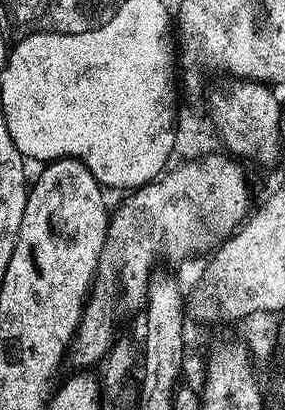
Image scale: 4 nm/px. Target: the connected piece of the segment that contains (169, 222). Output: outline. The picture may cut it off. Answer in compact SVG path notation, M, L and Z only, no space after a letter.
M214 153L200 159L180 162L177 165L180 167L172 166L154 183L146 183L144 187L130 192L124 198L127 200L116 211L114 208L107 225L107 240L99 254L97 278L87 305L83 308L79 332L75 334L73 346L69 351L70 362L72 359L79 366L76 368L94 368L107 354L111 344L116 342L117 335L111 332L115 327L115 283L119 283L119 291L129 306L142 308L147 301L147 286L156 270L155 258L158 257L159 251L168 251L171 255L191 255L194 251L210 252L243 226L253 205L251 187L247 184L247 175L243 172L242 165L244 166L242 162L236 161L227 153Z

